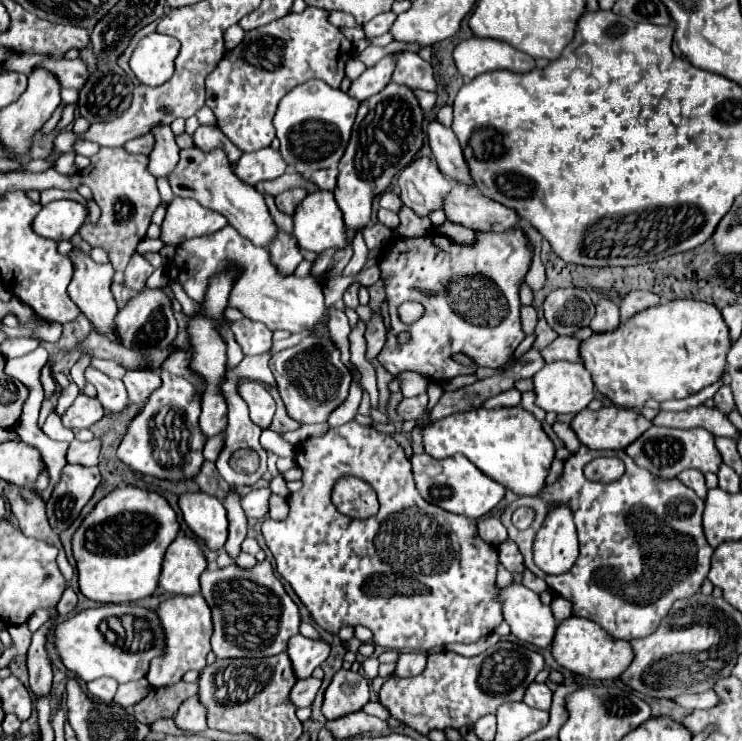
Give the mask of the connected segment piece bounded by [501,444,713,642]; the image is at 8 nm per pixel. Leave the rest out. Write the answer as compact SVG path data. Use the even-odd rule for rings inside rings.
M583 444L579 446L577 452L573 452L565 460L565 470L563 478L555 482L553 486L547 486L545 492L541 492L539 498L529 498L521 496L515 502L511 502L503 514L501 522L509 532L509 538L519 546L521 554L525 556L525 566L543 578L551 590L555 590L559 596L567 598L573 602L573 612L575 616L589 618L603 626L611 636L621 638L621 640L635 640L635 638L645 638L653 634L659 626L659 622L669 614L671 606L679 598L689 598L693 596L703 580L709 574L711 568L711 554L713 550L709 548L705 536L703 536L703 526L701 526L701 514L703 514L703 500L685 484L681 484L677 478L665 480L665 478L655 478L653 474L645 472L643 468L637 468L633 460L621 450L621 452L605 452L605 450L591 450L585 448ZM593 456L615 456L625 462L625 474L615 480L615 482L591 482L583 476L583 466L593 460ZM561 502L569 504L573 514L577 516L577 532L579 532L579 558L573 564L573 568L561 576L549 576L543 570L539 570L533 562L533 538L540 529L545 514L549 510L549 504ZM519 506L527 506L535 510L535 522L527 530L517 530L511 524L511 514Z

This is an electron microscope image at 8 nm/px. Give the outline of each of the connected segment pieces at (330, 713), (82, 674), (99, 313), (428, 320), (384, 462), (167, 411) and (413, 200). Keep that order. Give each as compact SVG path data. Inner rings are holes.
M339 670L329 688L325 690L323 716L327 720L343 718L351 712L359 712L369 702L369 682L363 674L351 670Z
M113 604L83 610L55 626L55 648L65 668L79 680L89 682L111 676L119 684L139 680L147 674L149 660L165 648L161 624L153 610L135 604Z
M73 250L71 252L71 260L75 264L75 274L73 280L69 284L69 296L71 300L79 306L79 310L85 314L85 318L91 322L93 330L101 336L105 336L107 340L121 344L117 332L115 332L115 316L117 316L117 304L115 298L111 294L111 280L113 280L113 266L111 264L97 264L91 260L89 254L81 252L81 250Z
M515 228L513 232L505 232L505 234L481 234L481 232L475 232L475 234L477 234L477 244L471 248L453 242L451 238L447 238L443 234L427 234L421 238L391 240L389 246L383 250L379 266L381 266L381 278L385 278L385 284L387 284L391 330L387 334L387 342L385 342L383 350L379 352L377 360L393 376L399 376L401 372L417 372L429 380L445 382L445 380L453 380L455 376L473 374L477 366L499 368L511 358L515 348L523 342L525 332L523 332L521 320L519 320L519 282L523 280L523 276L529 268L527 238L521 232L521 228ZM421 288L433 288L437 292L437 296L427 298L419 292ZM407 300L421 302L425 308L423 316L417 322L413 322L411 326L409 324L405 326L397 318L399 304L403 304ZM405 328L411 334L411 342L405 346L399 346L397 334L403 332ZM455 352L469 354L475 360L475 366L461 366L455 360L451 360L451 354L455 354Z
M355 420L331 428L325 436L321 438L309 438L303 440L295 446L295 460L299 464L299 468L303 470L303 488L299 492L289 494L287 502L289 502L289 516L283 522L275 522L271 518L265 518L263 522L263 536L265 542L275 558L277 564L277 572L291 584L291 588L295 590L295 594L301 598L301 602L307 606L311 618L315 624L319 624L323 630L337 634L341 626L357 626L363 624L373 632L373 642L377 646L389 648L389 650L399 650L399 652L427 652L429 648L435 646L445 646L451 642L477 642L479 638L491 634L501 622L503 622L503 610L501 610L501 600L499 600L499 586L497 586L497 570L499 570L499 552L493 544L487 544L485 540L481 540L481 536L477 534L477 522L465 518L465 516L457 516L457 514L449 514L441 508L437 508L435 504L429 504L425 500L421 500L417 488L415 488L415 480L411 474L411 462L405 456L403 448L399 446L399 442L395 442L393 436L379 432L375 426L361 426ZM345 476L355 476L365 480L367 484L373 486L373 490L377 492L379 498L379 514L369 518L369 520L353 520L349 516L345 516L337 511L337 508L331 504L331 492L337 480L345 478Z
M173 352L161 366L161 388L153 392L143 410L133 418L123 436L117 458L143 476L153 476L161 480L191 480L199 474L203 464L203 446L207 442L199 428L201 414L201 380L189 372L189 352Z
M431 158L413 160L397 180L401 188L401 200L417 216L429 216L443 208L445 196L451 192L451 180L447 180Z

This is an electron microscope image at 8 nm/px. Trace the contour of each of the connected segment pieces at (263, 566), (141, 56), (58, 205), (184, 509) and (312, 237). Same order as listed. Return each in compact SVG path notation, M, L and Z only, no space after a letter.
M269 560L257 562L253 568L239 568L237 564L225 568L207 568L201 574L201 594L207 600L213 614L213 654L217 658L261 658L275 656L287 650L291 636L299 632L301 616L297 604L285 592L281 580L275 576L275 570Z
M149 34L135 48L129 66L137 80L145 86L165 84L175 71L175 58L179 54L179 42L165 34Z
M55 200L43 206L31 228L37 236L49 240L71 240L71 236L83 226L85 208L75 200Z
M205 492L179 496L179 508L189 530L205 542L213 552L219 552L227 540L227 516L223 502Z
M313 192L301 202L295 216L295 238L309 252L325 252L331 248L347 248L347 230L343 212L339 210L333 192Z

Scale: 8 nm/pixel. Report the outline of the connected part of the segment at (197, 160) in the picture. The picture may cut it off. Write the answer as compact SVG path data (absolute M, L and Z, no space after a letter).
M195 146L189 150L181 150L181 160L179 160L173 176L169 178L169 184L171 184L175 196L193 198L193 200L201 202L205 208L211 208L211 210L217 210L219 214L223 214L227 218L227 222L237 232L241 232L241 236L249 238L255 246L269 248L269 244L275 240L277 226L275 226L273 216L267 210L263 194L257 192L255 186L251 186L235 176L225 152L217 150L217 152L205 154L205 152L197 152Z

